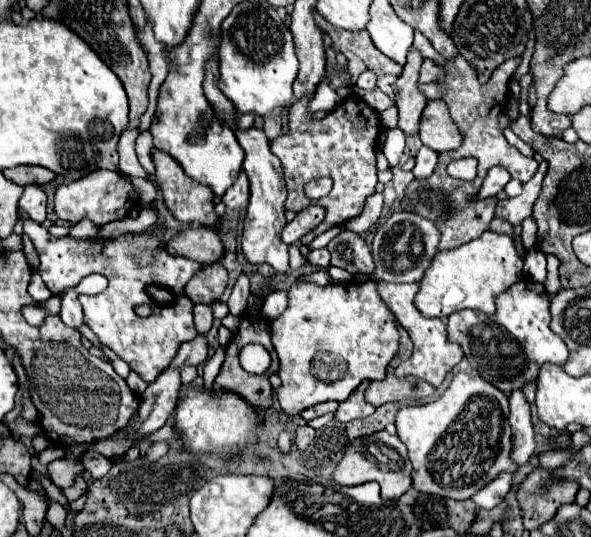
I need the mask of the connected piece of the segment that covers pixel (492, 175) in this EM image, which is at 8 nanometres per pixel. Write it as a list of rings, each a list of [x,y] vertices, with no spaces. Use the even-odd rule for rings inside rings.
[[[492,166],[484,184],[482,184],[482,190],[472,200],[482,200],[482,198],[488,198],[488,196],[496,196],[506,186],[508,180],[510,180],[510,172],[504,166]]]

